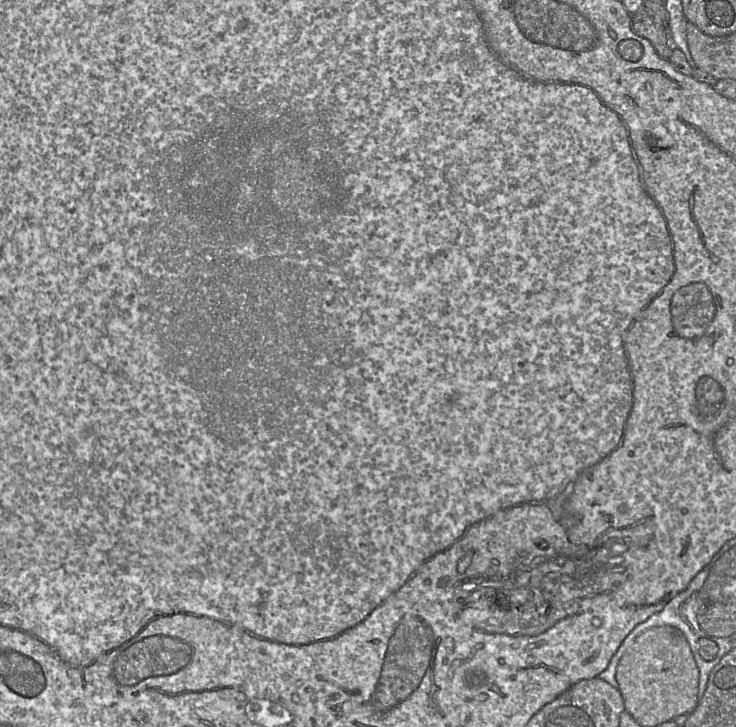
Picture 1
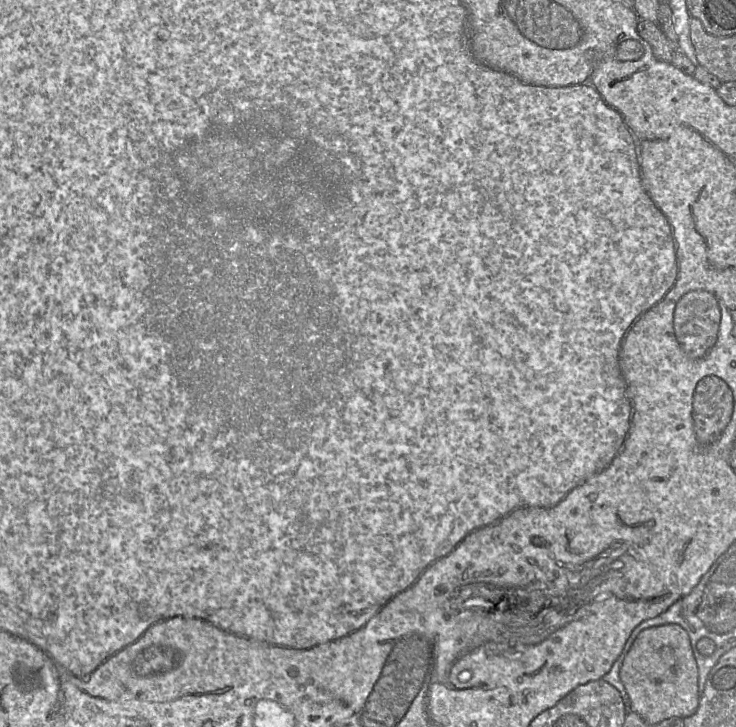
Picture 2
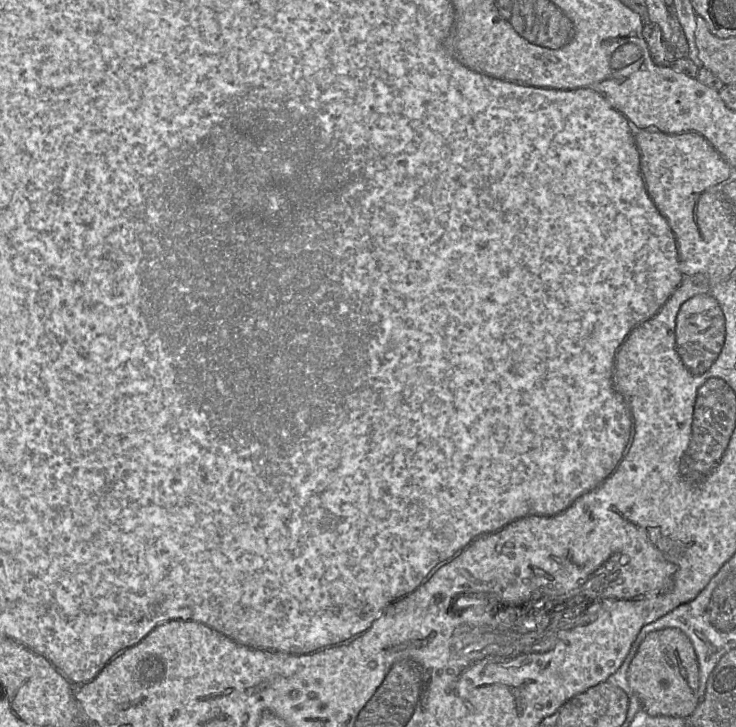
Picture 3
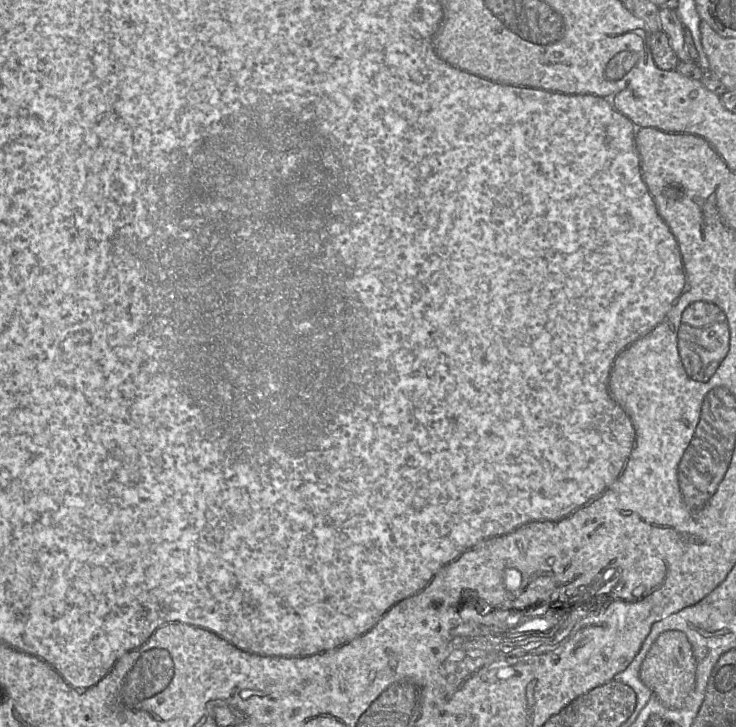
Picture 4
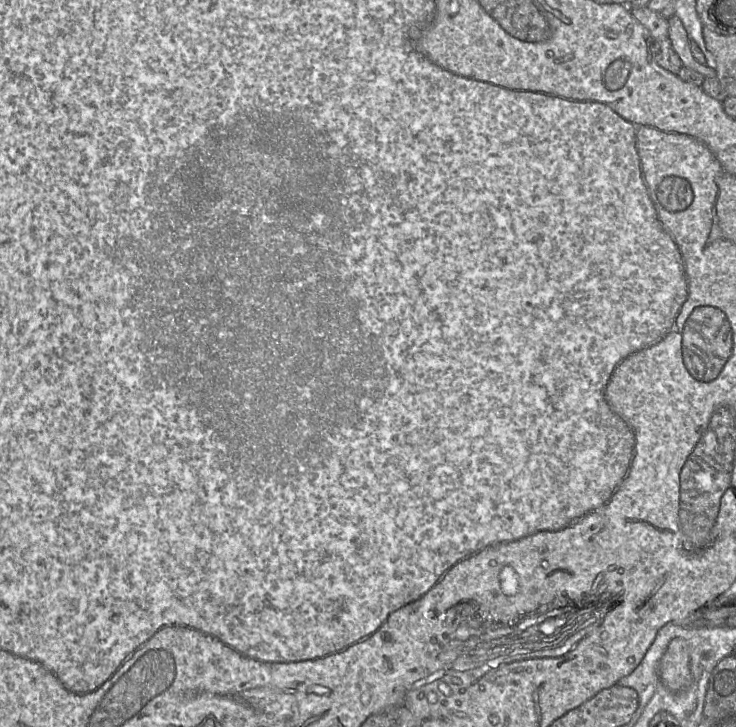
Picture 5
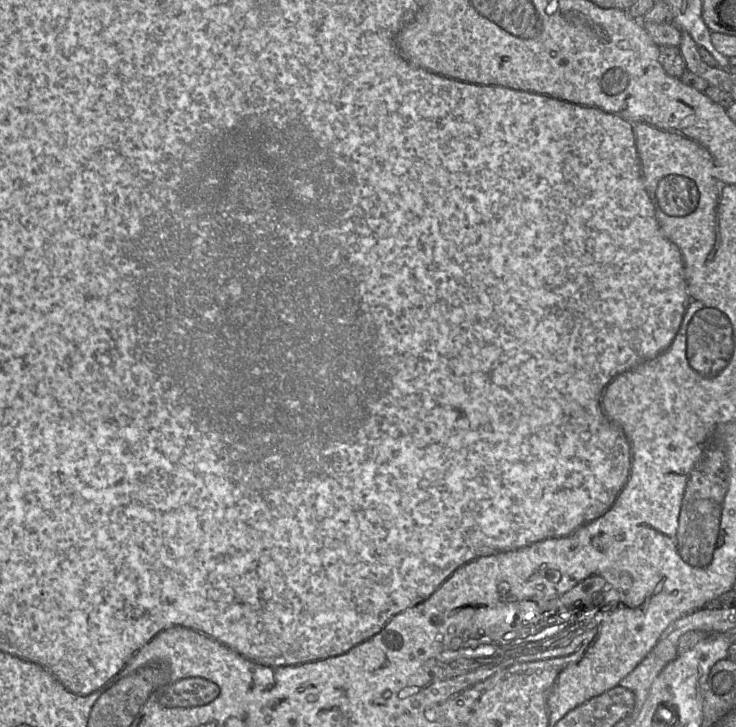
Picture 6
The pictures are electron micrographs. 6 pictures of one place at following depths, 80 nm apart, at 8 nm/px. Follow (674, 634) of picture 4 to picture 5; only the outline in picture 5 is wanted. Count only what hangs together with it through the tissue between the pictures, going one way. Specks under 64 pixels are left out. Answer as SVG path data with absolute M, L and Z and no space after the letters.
M674 638L658 665L659 681L671 692L686 690L692 683L688 643Z

